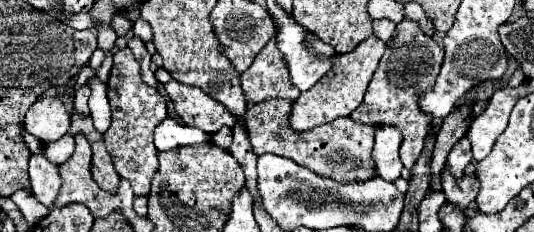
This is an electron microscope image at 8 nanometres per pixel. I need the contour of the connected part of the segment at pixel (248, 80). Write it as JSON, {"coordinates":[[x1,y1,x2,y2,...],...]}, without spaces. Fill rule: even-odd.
{"coordinates":[[274,38,260,50,252,66,240,74,240,84,246,102,264,102,268,98,296,100,300,90,292,86,286,64,276,48]]}

